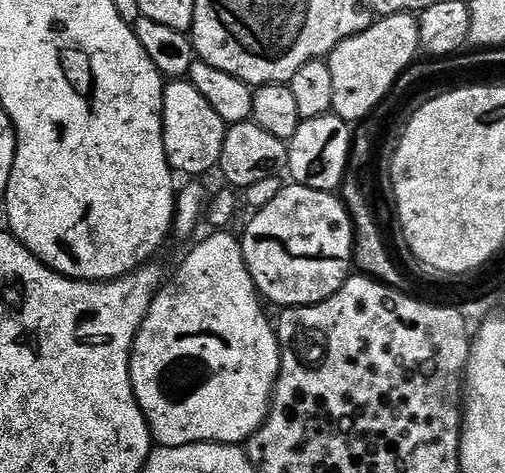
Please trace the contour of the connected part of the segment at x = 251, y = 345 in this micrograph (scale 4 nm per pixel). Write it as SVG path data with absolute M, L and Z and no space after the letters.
M212 231L205 241L200 241L184 257L184 262L176 269L176 274L171 274L170 280L161 285L156 296L152 298L152 306L136 338L132 344L132 390L136 396L148 427L152 431L155 444L160 447L173 449L183 445L198 445L201 443L215 443L217 445L235 445L247 442L260 430L260 424L268 417L268 406L272 403L272 389L276 386L276 376L280 374L280 342L277 330L268 322L264 314L262 298L256 291L256 284L246 267L244 252L240 246L241 238L236 237L232 231Z

